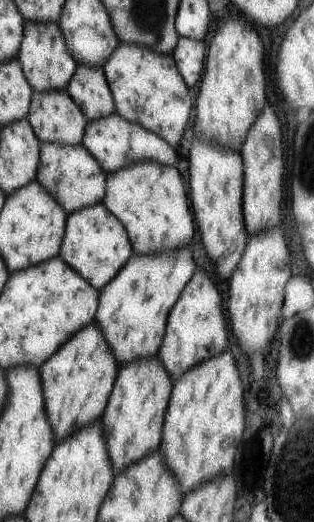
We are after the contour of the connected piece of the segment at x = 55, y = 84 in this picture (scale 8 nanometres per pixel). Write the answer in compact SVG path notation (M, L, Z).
M28 22L25 24L22 44L18 58L22 72L26 76L30 88L36 92L52 92L66 90L68 82L76 72L77 62L68 52L64 34L57 22Z

